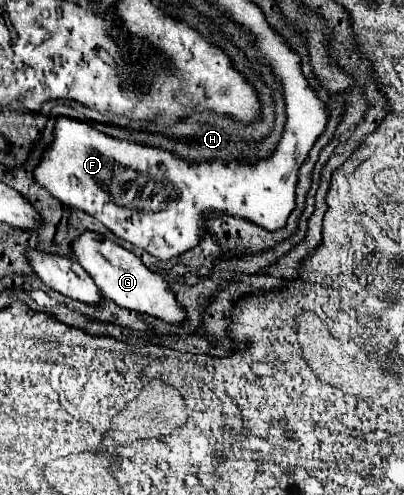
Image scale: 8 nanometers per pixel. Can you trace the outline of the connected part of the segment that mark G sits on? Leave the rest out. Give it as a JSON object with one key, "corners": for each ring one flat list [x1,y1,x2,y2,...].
{"corners":[[85,232,73,242,73,256,85,268,85,272,93,278,93,282,103,292,103,296,113,300,117,306,143,312,167,324,181,324,187,318,187,312,177,302,177,296,171,290,171,284,163,276,151,272,133,252,125,250,123,246,111,240,97,238,93,232]]}

